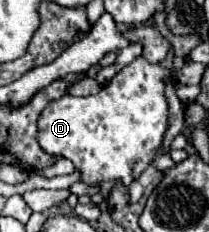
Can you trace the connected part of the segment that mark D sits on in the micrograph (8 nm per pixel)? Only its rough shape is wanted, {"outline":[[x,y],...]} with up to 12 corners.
{"outline":[[161,65],[63,95],[37,141],[81,181],[131,187],[169,127]]}

